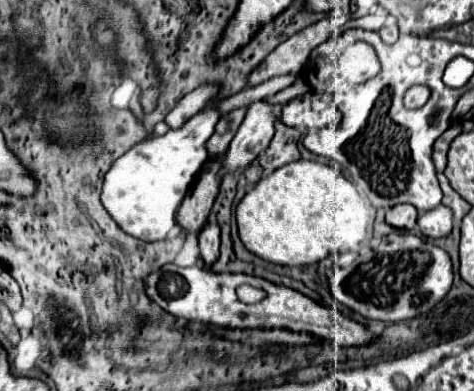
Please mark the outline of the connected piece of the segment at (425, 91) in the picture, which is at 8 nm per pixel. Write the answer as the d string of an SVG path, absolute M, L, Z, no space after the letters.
M411 86L407 92L405 92L405 106L407 108L421 108L431 96L431 90L427 86Z

